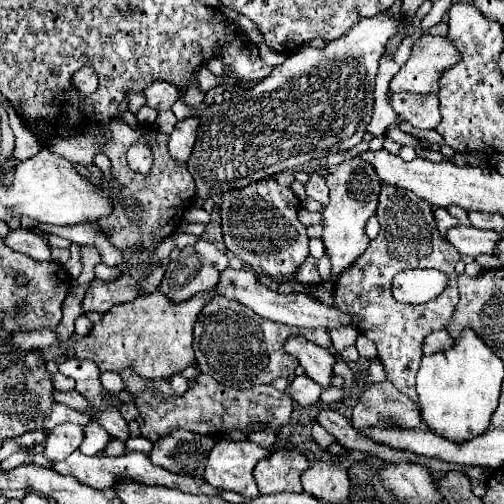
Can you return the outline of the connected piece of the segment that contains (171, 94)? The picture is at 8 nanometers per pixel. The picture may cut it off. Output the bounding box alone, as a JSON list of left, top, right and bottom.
[145,82,181,112]

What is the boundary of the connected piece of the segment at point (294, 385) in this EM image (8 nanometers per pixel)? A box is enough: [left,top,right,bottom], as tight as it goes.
[287,376,321,406]

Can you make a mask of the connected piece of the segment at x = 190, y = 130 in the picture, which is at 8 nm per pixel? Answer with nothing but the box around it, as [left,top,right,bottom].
[169,116,199,162]

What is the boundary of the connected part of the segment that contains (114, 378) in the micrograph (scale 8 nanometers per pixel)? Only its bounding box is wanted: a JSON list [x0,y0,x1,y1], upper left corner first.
[101,372,125,394]

